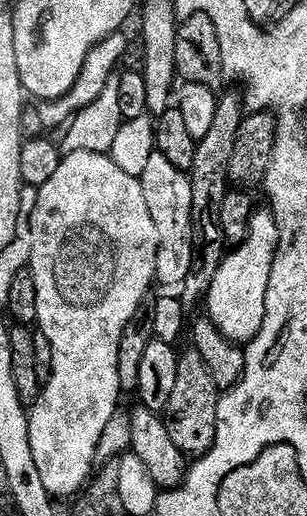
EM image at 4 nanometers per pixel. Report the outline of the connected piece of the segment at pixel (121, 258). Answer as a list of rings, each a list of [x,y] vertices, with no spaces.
[[[73,152],[72,155],[63,159],[61,168],[57,168],[57,173],[49,179],[49,184],[38,187],[39,195],[37,200],[30,207],[30,223],[32,230],[32,256],[29,269],[36,282],[36,308],[37,308],[37,330],[47,337],[47,342],[51,345],[51,379],[46,379],[45,385],[40,389],[39,398],[35,405],[30,407],[27,423],[29,424],[29,444],[33,448],[33,464],[35,474],[41,476],[41,484],[45,484],[48,494],[52,499],[70,499],[78,495],[87,484],[92,475],[91,464],[96,463],[95,453],[97,444],[101,440],[101,432],[105,432],[105,424],[113,420],[115,411],[120,409],[121,391],[117,380],[117,352],[121,344],[121,332],[125,332],[125,324],[133,320],[133,316],[139,311],[139,307],[144,305],[147,289],[151,282],[156,281],[155,265],[157,264],[157,248],[159,247],[159,233],[153,224],[153,216],[149,216],[149,206],[145,204],[145,192],[140,179],[129,176],[129,172],[121,172],[117,164],[107,154],[97,152]]]

